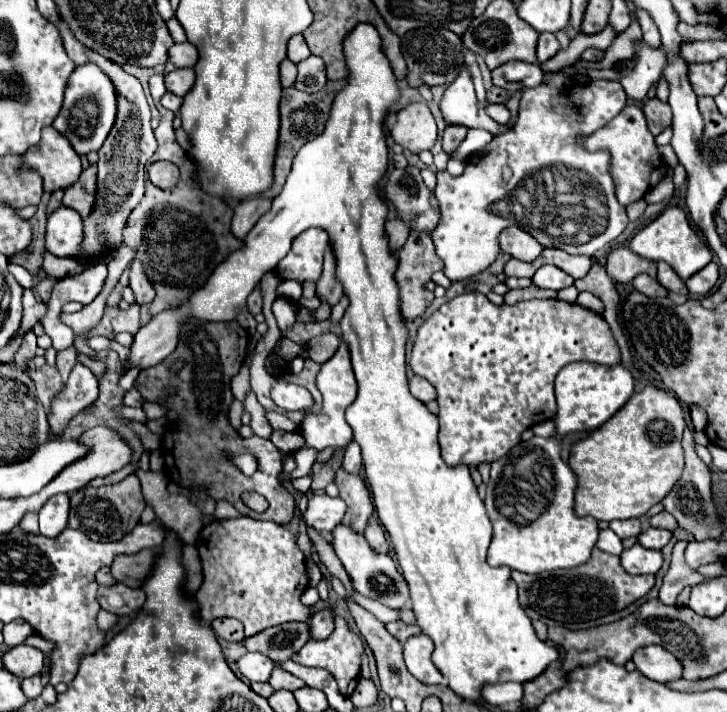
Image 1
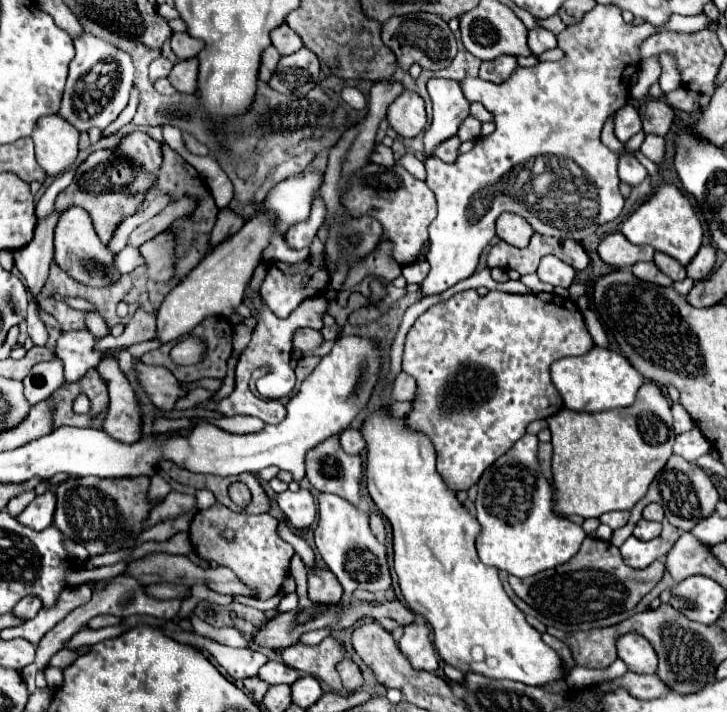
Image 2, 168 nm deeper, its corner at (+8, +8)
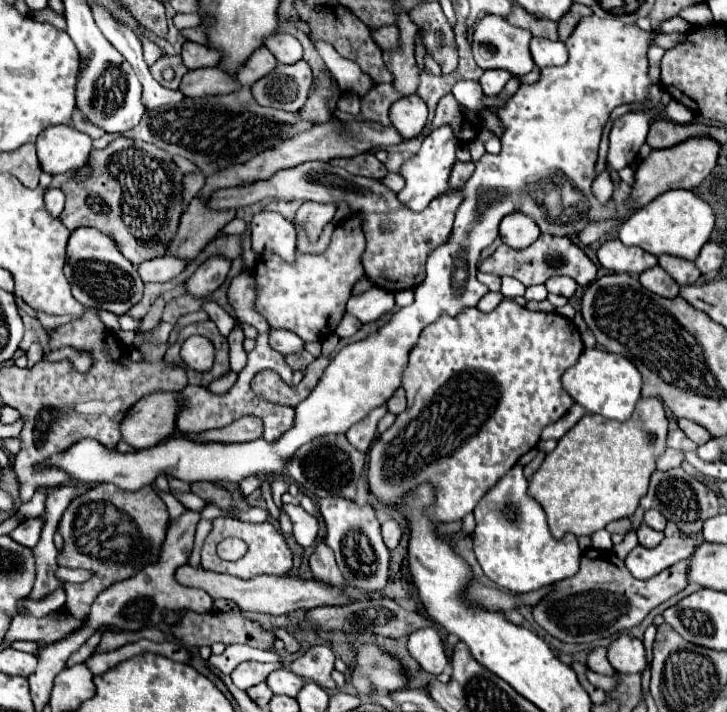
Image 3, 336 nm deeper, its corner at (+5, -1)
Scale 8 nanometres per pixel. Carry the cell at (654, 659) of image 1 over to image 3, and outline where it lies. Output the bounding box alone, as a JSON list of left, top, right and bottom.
[607,633,647,673]

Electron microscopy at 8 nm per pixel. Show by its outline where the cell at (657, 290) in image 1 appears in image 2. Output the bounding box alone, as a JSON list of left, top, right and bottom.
[632,262,672,286]

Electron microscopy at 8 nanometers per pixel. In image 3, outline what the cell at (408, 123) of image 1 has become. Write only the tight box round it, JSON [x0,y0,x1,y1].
[389,95,427,139]

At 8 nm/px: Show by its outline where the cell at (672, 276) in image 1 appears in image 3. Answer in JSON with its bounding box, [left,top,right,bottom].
[659,255,701,287]

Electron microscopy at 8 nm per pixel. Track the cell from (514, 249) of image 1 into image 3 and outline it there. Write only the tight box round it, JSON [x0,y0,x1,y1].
[499,213,541,249]

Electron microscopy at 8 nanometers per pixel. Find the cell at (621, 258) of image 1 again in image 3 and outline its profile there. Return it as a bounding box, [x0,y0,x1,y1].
[597,239,657,275]

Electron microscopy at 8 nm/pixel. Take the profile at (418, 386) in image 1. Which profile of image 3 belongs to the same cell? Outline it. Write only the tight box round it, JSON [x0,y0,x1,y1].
[387,389,405,415]

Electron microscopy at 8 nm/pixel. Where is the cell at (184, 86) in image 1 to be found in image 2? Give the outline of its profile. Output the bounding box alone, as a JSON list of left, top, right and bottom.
[168,58,198,94]

